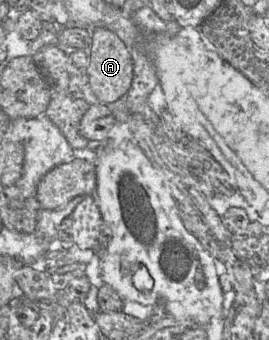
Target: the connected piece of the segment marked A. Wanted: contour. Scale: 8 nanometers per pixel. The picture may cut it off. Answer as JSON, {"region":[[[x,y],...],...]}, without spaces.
{"region":[[[104,26],[93,29],[88,78],[90,88],[100,103],[110,104],[127,97],[133,80],[133,67],[130,50],[113,31]]]}

